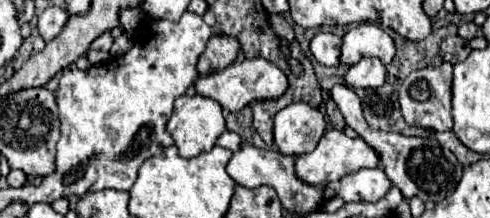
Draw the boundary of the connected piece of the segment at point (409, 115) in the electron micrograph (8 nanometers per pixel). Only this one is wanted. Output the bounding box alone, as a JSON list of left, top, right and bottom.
[399,62,453,132]

